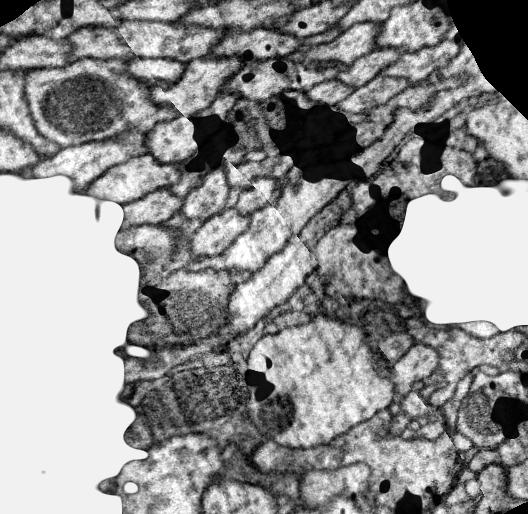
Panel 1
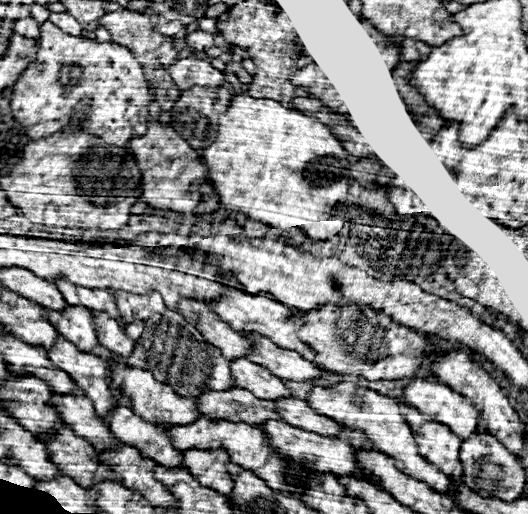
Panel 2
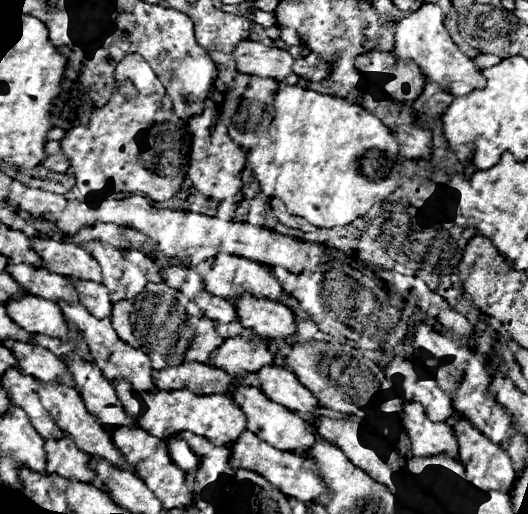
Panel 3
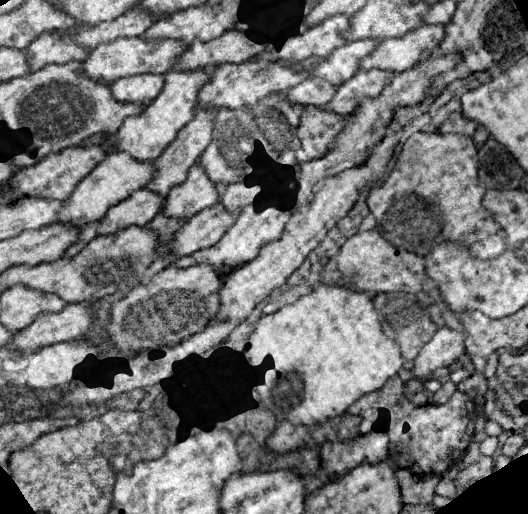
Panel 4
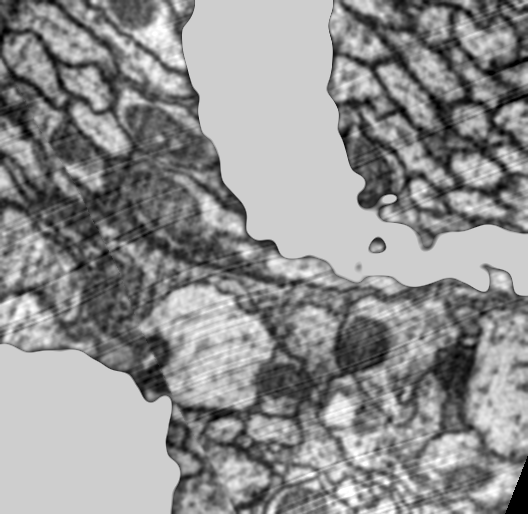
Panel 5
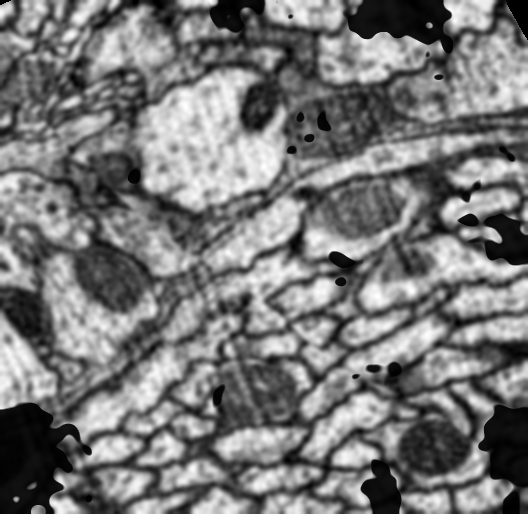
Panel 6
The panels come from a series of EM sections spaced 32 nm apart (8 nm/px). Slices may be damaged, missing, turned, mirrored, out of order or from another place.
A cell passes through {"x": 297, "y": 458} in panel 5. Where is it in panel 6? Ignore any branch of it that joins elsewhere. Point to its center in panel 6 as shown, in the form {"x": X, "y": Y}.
{"x": 46, "y": 154}

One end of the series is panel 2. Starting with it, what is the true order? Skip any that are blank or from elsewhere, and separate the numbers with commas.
2, 6, 4, 1, 3, 5

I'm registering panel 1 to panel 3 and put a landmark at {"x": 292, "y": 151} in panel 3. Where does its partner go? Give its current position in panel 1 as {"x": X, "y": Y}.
{"x": 334, "y": 367}

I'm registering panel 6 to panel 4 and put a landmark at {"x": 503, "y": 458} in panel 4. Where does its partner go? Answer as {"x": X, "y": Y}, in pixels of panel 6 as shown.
{"x": 59, "y": 21}

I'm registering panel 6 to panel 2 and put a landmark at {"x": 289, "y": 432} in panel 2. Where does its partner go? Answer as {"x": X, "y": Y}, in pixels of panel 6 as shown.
{"x": 374, "y": 350}

